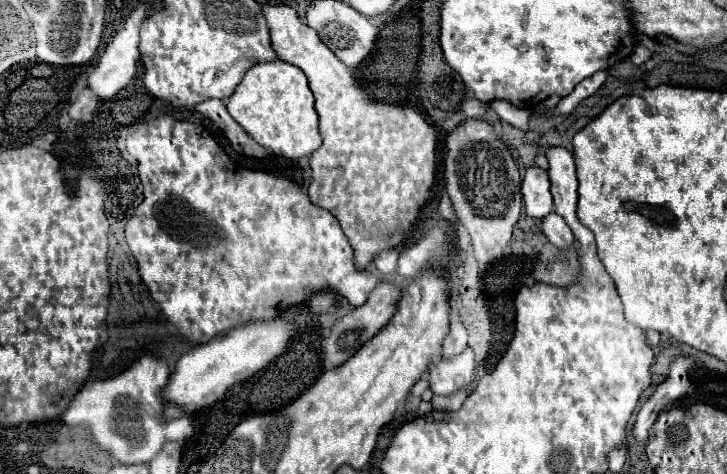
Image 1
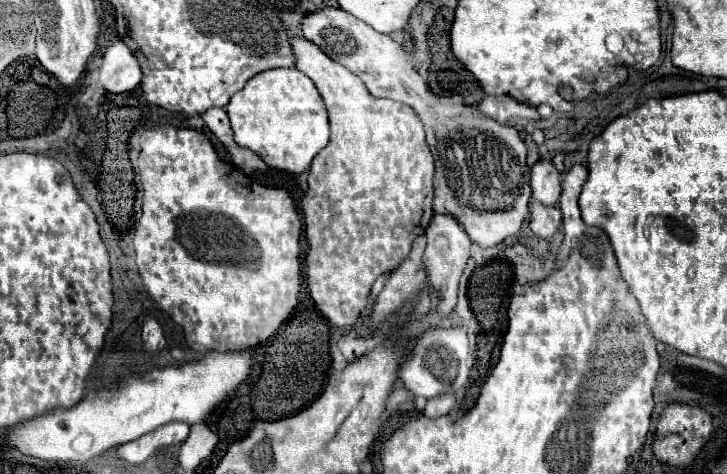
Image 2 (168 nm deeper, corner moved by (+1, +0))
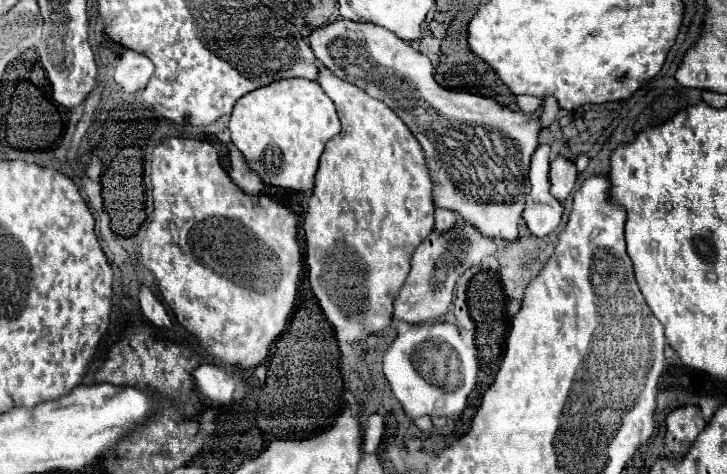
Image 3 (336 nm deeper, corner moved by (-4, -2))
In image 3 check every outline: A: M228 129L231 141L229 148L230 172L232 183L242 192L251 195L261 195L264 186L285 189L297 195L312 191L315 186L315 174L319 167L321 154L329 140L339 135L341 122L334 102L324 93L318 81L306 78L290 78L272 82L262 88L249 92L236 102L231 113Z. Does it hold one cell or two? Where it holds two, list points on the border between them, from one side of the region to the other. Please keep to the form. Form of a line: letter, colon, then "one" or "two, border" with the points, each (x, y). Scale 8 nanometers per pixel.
A: two, border (231, 141), (240, 152), (245, 163), (264, 185)

